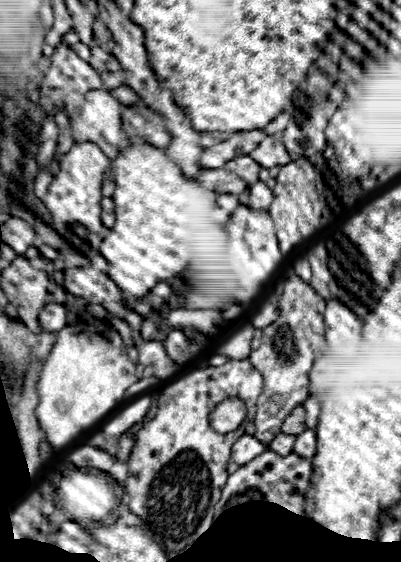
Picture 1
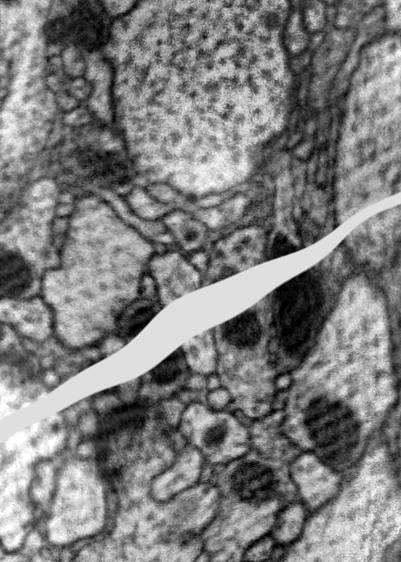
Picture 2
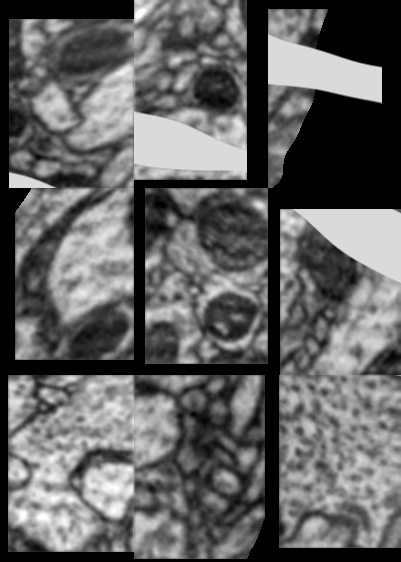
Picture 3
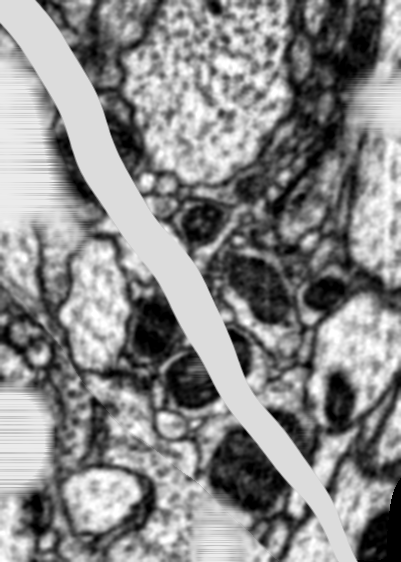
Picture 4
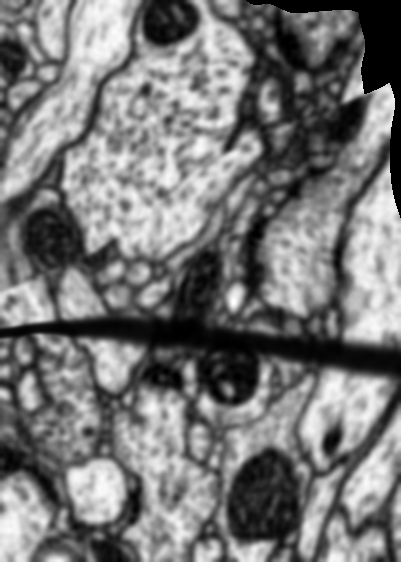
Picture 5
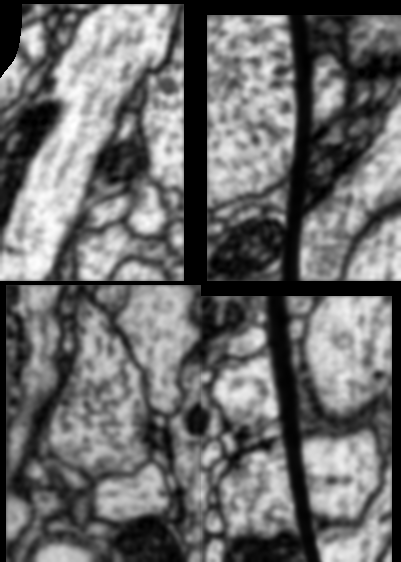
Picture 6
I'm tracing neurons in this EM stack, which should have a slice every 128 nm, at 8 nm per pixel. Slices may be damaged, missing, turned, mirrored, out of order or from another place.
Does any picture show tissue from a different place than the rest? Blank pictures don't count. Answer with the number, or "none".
none

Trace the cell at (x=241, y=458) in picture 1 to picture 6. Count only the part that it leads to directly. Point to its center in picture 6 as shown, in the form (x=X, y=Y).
(x=213, y=524)

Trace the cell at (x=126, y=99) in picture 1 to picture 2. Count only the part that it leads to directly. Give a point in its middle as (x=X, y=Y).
(x=80, y=116)

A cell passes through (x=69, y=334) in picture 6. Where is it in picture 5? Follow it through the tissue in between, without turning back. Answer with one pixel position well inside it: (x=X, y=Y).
(x=30, y=398)

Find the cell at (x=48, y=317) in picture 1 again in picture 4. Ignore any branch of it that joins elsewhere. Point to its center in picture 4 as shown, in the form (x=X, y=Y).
(x=39, y=355)

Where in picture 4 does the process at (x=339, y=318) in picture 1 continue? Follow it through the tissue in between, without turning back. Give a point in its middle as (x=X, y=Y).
(x=331, y=449)

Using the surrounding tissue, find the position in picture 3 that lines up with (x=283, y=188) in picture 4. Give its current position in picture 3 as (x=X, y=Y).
(x=194, y=61)

